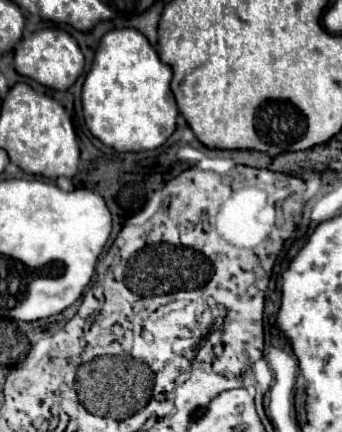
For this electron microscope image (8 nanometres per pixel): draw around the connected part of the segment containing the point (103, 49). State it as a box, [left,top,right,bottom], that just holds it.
[83,29,179,151]

